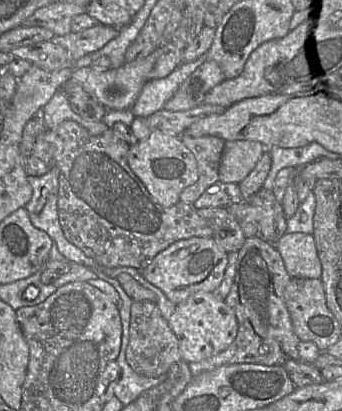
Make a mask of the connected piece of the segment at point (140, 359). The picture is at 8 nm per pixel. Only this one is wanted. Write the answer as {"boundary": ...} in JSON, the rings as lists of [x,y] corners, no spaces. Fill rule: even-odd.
{"boundary":[[[133,301],[131,305],[129,340],[126,348],[126,361],[137,374],[146,377],[160,377],[166,375],[170,367],[181,361],[179,344],[172,332],[168,321],[165,320],[156,305],[149,301]]]}

